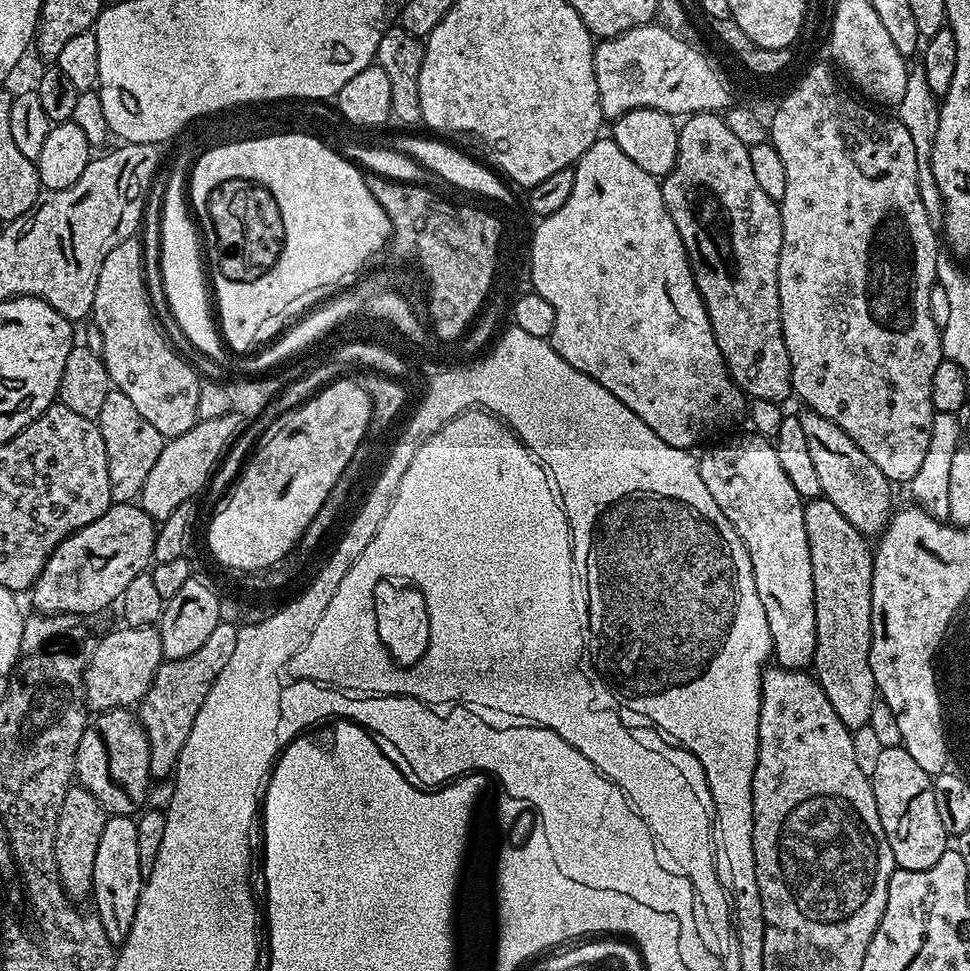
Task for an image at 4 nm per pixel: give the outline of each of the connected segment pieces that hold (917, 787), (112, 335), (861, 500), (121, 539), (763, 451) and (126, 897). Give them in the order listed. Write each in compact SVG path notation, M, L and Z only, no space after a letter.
M904 747L880 748L876 765L870 768L874 802L878 802L878 818L886 830L890 850L894 850L897 868L929 868L946 851L946 833L942 818L936 813L932 780L910 758Z
M136 236L126 238L126 242L118 242L110 254L106 254L106 262L102 262L102 271L98 274L98 290L94 290L94 306L90 317L100 331L98 351L104 358L108 376L113 382L115 391L126 394L130 402L154 425L154 430L166 438L186 434L190 426L198 419L198 390L202 383L195 370L172 349L172 343L164 336L156 316L152 313L152 303L148 300L147 282L144 280L144 250Z
M803 409L799 413L802 431L806 434L806 443L810 450L810 459L822 481L823 499L834 502L838 510L849 520L850 526L869 538L879 537L888 525L888 520L894 511L892 504L893 485L884 477L882 470L862 454L855 442L830 418L822 418L812 409Z
M139 503L113 504L90 526L67 536L50 554L42 574L30 589L32 604L40 614L63 614L73 618L100 612L121 599L134 578L153 563L157 521Z
M747 434L733 444L712 448L698 463L706 490L726 514L730 526L742 538L754 570L754 586L766 610L772 639L771 655L782 668L807 669L816 645L814 574L810 570L810 546L806 542L805 501L794 490L778 462L771 439Z
M109 815L106 826L102 826L102 839L98 841L98 855L94 858L91 899L96 900L94 911L102 922L102 928L106 930L106 938L110 938L112 944L117 946L123 944L125 938L130 934L130 926L134 926L134 914L145 879L146 874L138 862L138 826L136 820L131 816Z

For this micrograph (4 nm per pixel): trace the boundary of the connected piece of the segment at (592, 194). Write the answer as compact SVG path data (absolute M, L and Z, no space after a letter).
M595 140L590 150L586 150L586 154L582 154L582 158L574 165L574 190L570 190L566 206L562 206L562 210L554 210L554 214L543 217L539 221L540 225L531 233L530 281L532 280L531 287L534 291L546 298L550 306L554 306L554 330L550 343L557 354L566 362L570 362L574 370L594 378L594 382L606 386L606 390L610 390L614 398L630 406L630 410L634 410L634 414L638 414L638 418L642 418L642 422L646 422L646 426L650 426L650 430L654 430L654 434L658 434L662 442L670 442L670 446L692 450L699 440L704 440L707 436L738 423L739 420L743 421L746 416L746 397L744 391L732 380L732 375L728 373L728 365L718 350L704 299L701 298L698 286L694 282L688 251L678 234L678 226L674 226L674 218L670 218L670 210L666 210L660 185L661 181L646 174L642 166L637 166L615 140Z

